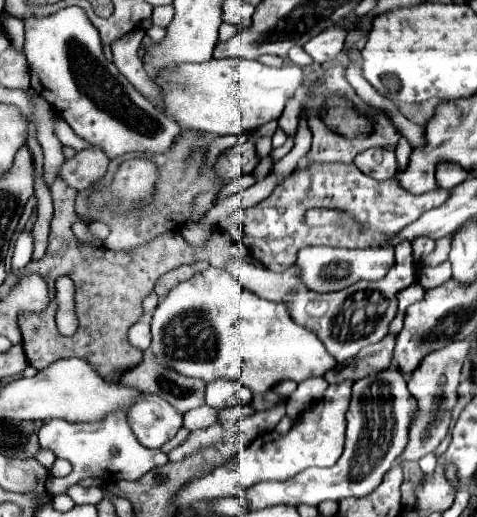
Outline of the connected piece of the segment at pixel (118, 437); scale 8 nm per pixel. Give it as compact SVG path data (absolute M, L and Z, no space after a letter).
M126 411L110 413L98 423L68 423L64 419L52 419L42 425L38 439L40 447L50 449L58 459L66 459L74 467L70 477L58 479L60 487L46 487L50 495L64 493L70 485L78 483L84 477L116 477L116 481L136 481L148 471L168 463L168 457L160 449L146 449L140 445L126 421Z

